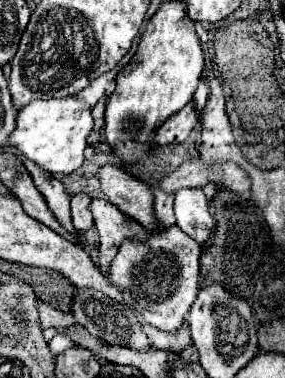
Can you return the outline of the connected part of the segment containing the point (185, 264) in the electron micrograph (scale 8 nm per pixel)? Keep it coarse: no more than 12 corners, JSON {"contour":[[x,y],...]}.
{"contour":[[177,225],[125,241],[105,277],[173,333],[197,297],[201,245]]}

